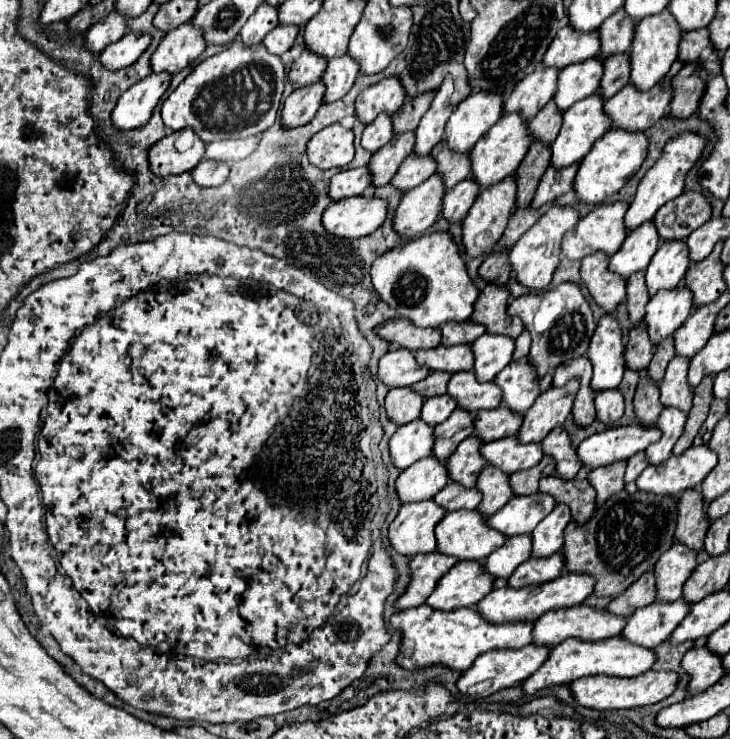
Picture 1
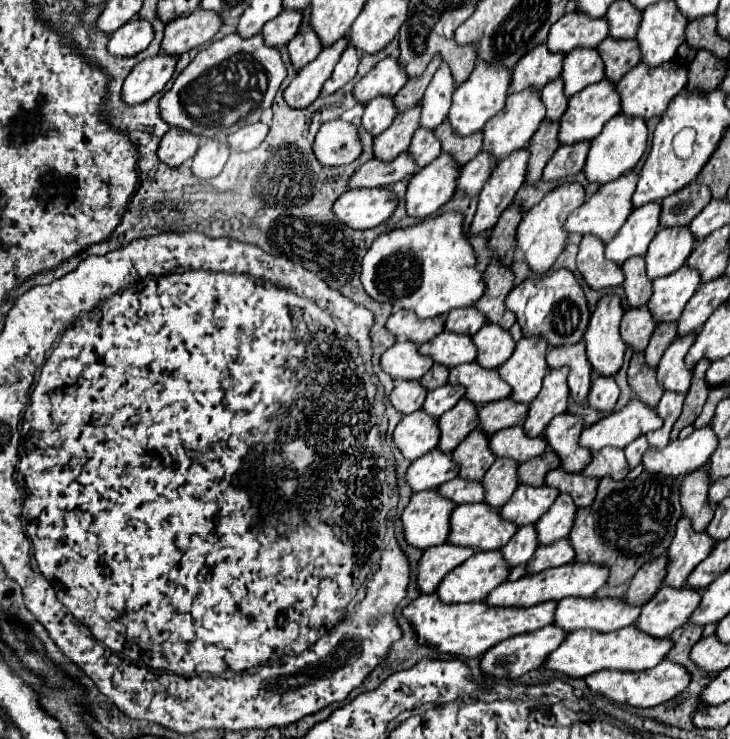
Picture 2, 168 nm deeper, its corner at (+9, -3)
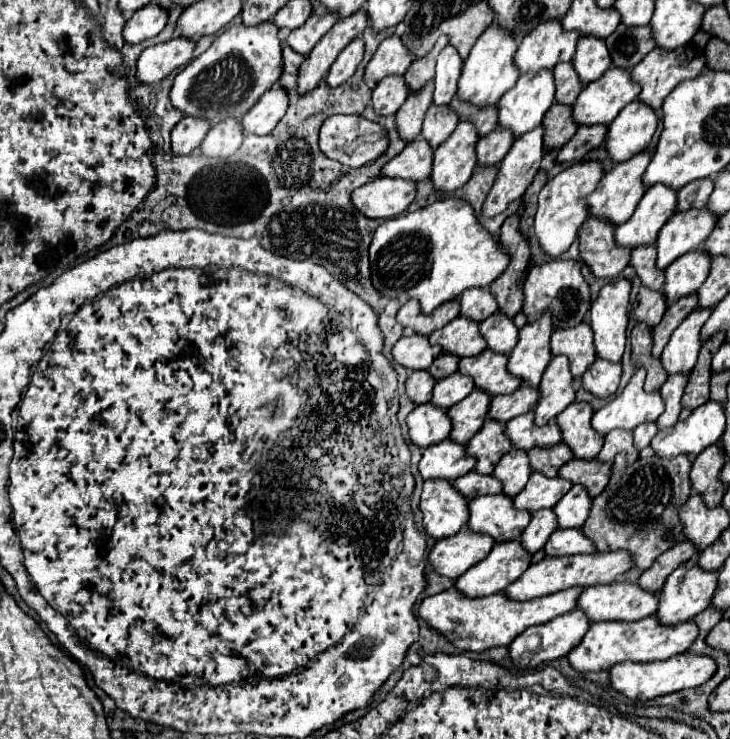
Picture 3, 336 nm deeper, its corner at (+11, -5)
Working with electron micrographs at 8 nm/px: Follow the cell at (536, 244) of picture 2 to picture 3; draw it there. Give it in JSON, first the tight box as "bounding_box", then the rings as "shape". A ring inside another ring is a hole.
{"bounding_box":[534,162,602,258],"shape":[[[580,162],[562,170],[556,178],[548,180],[546,186],[538,194],[538,212],[534,216],[534,234],[540,244],[540,250],[546,256],[558,258],[564,254],[570,244],[576,240],[576,232],[580,224],[588,218],[588,210],[584,210],[586,196],[598,186],[602,178],[602,166],[598,162]]]}

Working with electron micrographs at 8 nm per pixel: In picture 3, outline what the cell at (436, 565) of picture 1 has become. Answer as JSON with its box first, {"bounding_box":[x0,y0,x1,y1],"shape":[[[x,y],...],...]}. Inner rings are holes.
{"bounding_box":[428,528,492,578],"shape":[[[464,528],[444,540],[438,540],[428,554],[428,562],[440,576],[458,578],[470,566],[480,562],[490,550],[492,538],[480,538],[480,534],[464,534]]]}

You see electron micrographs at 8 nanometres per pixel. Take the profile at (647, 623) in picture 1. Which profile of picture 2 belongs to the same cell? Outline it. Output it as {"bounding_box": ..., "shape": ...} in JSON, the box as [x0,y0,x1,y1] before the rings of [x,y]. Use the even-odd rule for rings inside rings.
{"bounding_box":[636,586,702,636],"shape":[[[682,586],[682,588],[660,588],[654,598],[642,606],[642,614],[636,626],[654,636],[670,636],[674,628],[680,628],[688,622],[690,614],[698,608],[702,596],[698,590]]]}

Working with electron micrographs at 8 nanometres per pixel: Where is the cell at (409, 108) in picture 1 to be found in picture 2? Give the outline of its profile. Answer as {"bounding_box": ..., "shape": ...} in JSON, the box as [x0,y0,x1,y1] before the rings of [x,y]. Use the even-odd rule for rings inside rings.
{"bounding_box":[394,56,440,112],"shape":[[[434,56],[432,62],[428,64],[428,68],[422,72],[422,76],[410,78],[410,80],[402,86],[402,90],[394,96],[394,104],[396,104],[398,112],[404,112],[404,110],[420,104],[420,100],[422,100],[428,84],[430,84],[434,72],[438,70],[438,66],[440,66],[440,56]]]}

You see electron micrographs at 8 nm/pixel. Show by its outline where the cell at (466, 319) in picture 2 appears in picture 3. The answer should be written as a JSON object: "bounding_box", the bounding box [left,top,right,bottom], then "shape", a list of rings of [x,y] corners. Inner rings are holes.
{"bounding_box":[460,290,496,322],"shape":[[[466,290],[460,298],[460,316],[482,322],[496,312],[496,300],[490,290]]]}

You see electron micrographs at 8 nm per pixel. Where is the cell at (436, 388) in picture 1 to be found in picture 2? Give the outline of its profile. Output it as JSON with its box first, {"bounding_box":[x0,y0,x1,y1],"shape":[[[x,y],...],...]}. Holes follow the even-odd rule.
{"bounding_box":[420,364,448,390],"shape":[[[434,364],[434,366],[430,368],[430,372],[426,372],[426,376],[420,378],[420,384],[422,384],[426,390],[434,390],[434,388],[444,386],[444,384],[448,382],[446,376],[448,376],[448,368],[442,366],[442,364]]]}

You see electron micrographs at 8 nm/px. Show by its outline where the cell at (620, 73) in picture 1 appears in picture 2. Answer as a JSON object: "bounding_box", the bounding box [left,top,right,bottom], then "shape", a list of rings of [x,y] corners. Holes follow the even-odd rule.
{"bounding_box":[598,40,642,82],"shape":[[[602,40],[598,52],[606,66],[606,78],[618,82],[630,68],[638,66],[642,52],[638,52],[636,40]]]}

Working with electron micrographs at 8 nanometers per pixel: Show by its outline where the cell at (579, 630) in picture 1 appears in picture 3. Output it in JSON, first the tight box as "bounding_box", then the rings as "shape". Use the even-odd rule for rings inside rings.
{"bounding_box":[576,582,658,622],"shape":[[[616,582],[608,586],[590,586],[582,590],[576,608],[582,610],[588,622],[636,622],[656,612],[658,596],[644,592],[638,584]]]}

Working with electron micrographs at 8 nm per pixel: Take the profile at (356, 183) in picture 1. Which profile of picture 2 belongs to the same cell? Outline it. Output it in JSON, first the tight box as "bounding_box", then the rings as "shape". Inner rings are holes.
{"bounding_box":[350,152,416,188],"shape":[[[402,152],[392,162],[370,160],[356,170],[350,178],[350,188],[378,188],[378,186],[392,186],[406,176],[416,172],[414,160],[410,160],[410,152]]]}

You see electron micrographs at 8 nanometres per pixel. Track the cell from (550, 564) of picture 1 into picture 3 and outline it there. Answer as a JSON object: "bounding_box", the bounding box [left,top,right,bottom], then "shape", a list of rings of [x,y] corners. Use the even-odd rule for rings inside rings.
{"bounding_box":[544,528,594,558],"shape":[[[572,528],[572,530],[556,530],[548,538],[544,552],[550,558],[574,556],[574,554],[592,554],[594,546],[592,546],[592,542],[588,542],[588,538],[584,538],[580,528]]]}

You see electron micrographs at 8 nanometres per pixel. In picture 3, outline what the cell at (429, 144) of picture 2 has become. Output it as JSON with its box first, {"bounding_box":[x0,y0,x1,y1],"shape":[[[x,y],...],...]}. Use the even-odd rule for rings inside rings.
{"bounding_box":[422,106,458,150],"shape":[[[430,106],[424,124],[422,124],[422,138],[430,144],[432,150],[436,150],[458,126],[456,114],[452,114],[450,106]]]}

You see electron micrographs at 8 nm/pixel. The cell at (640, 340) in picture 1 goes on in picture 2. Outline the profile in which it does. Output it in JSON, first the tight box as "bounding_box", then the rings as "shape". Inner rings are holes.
{"bounding_box":[620,304,656,352],"shape":[[[646,304],[642,308],[626,310],[626,314],[622,318],[620,334],[622,334],[624,342],[634,348],[634,352],[642,352],[646,348],[654,330],[656,330],[656,324],[654,324],[654,318],[650,316],[650,310],[646,308]]]}

